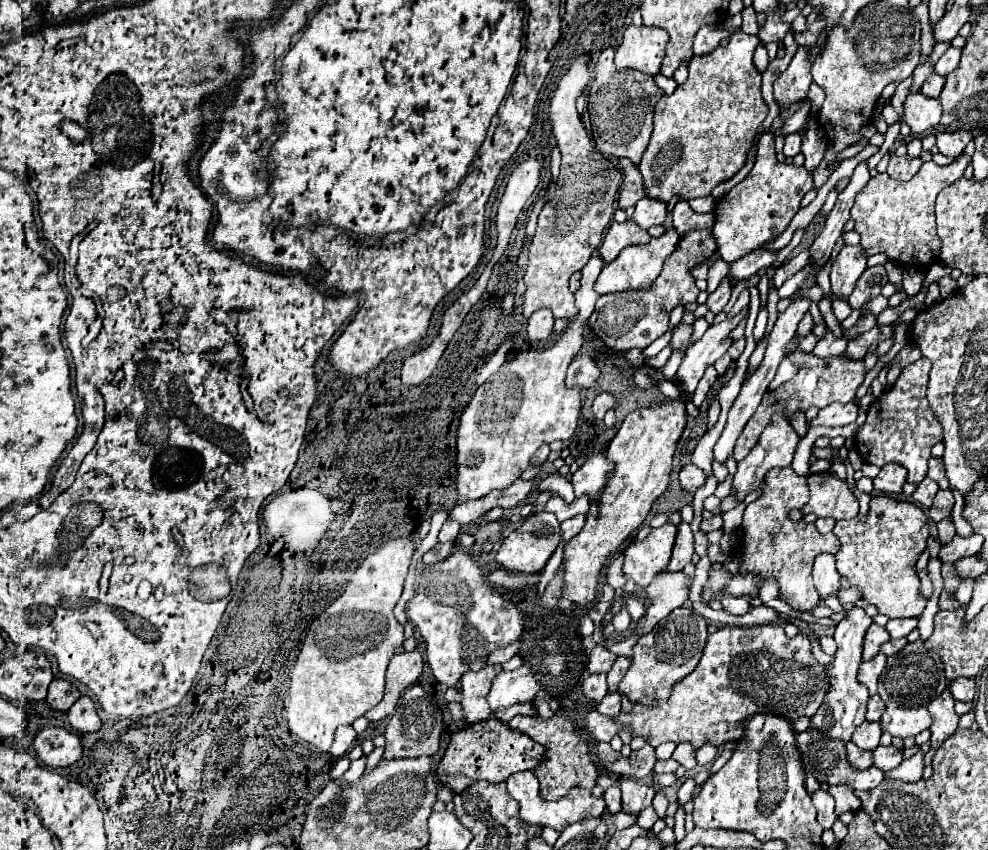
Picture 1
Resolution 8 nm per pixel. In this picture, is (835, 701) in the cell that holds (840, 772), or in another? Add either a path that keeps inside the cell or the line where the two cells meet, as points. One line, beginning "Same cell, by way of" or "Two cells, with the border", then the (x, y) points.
Two cells, with the border (811, 726), (819, 729), (819, 731), (821, 733), (824, 733), (826, 736), (834, 737), (836, 740), (841, 740), (846, 744)

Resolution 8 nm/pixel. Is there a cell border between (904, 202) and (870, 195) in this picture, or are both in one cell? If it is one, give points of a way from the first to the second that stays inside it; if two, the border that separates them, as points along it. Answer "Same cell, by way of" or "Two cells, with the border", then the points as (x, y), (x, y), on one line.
Same cell, by way of (887, 194)

